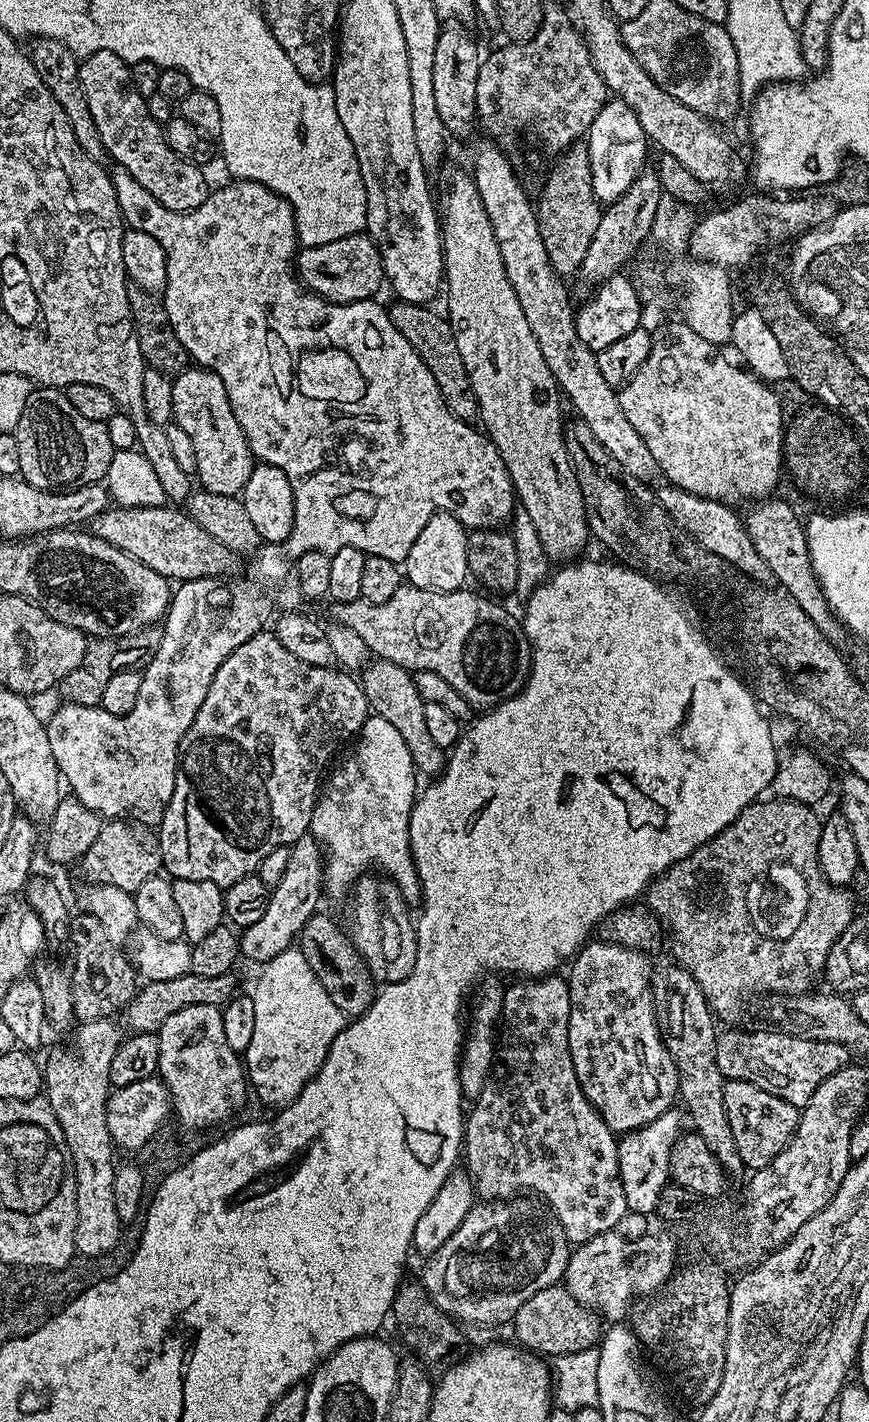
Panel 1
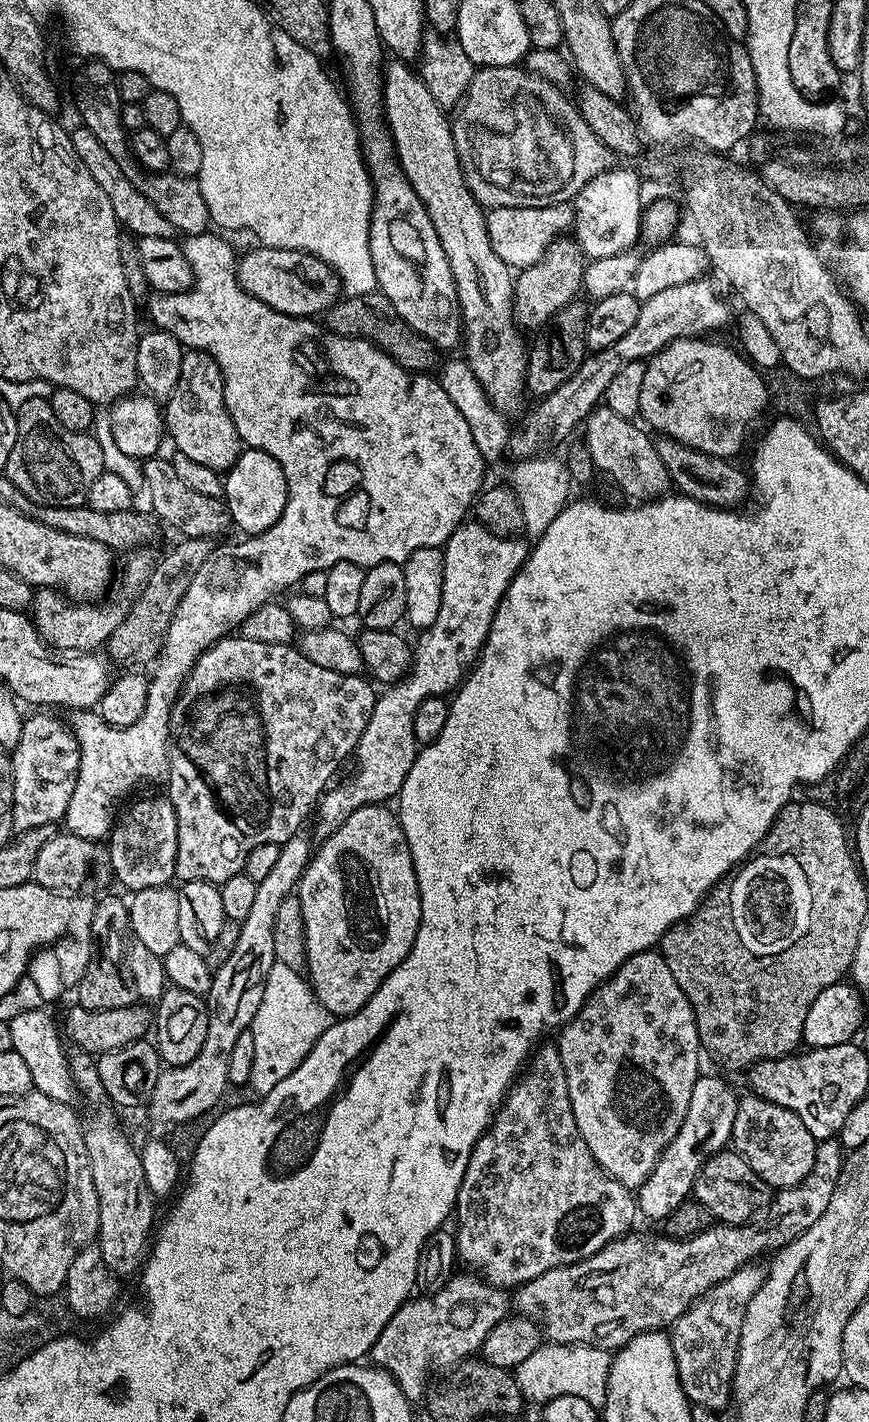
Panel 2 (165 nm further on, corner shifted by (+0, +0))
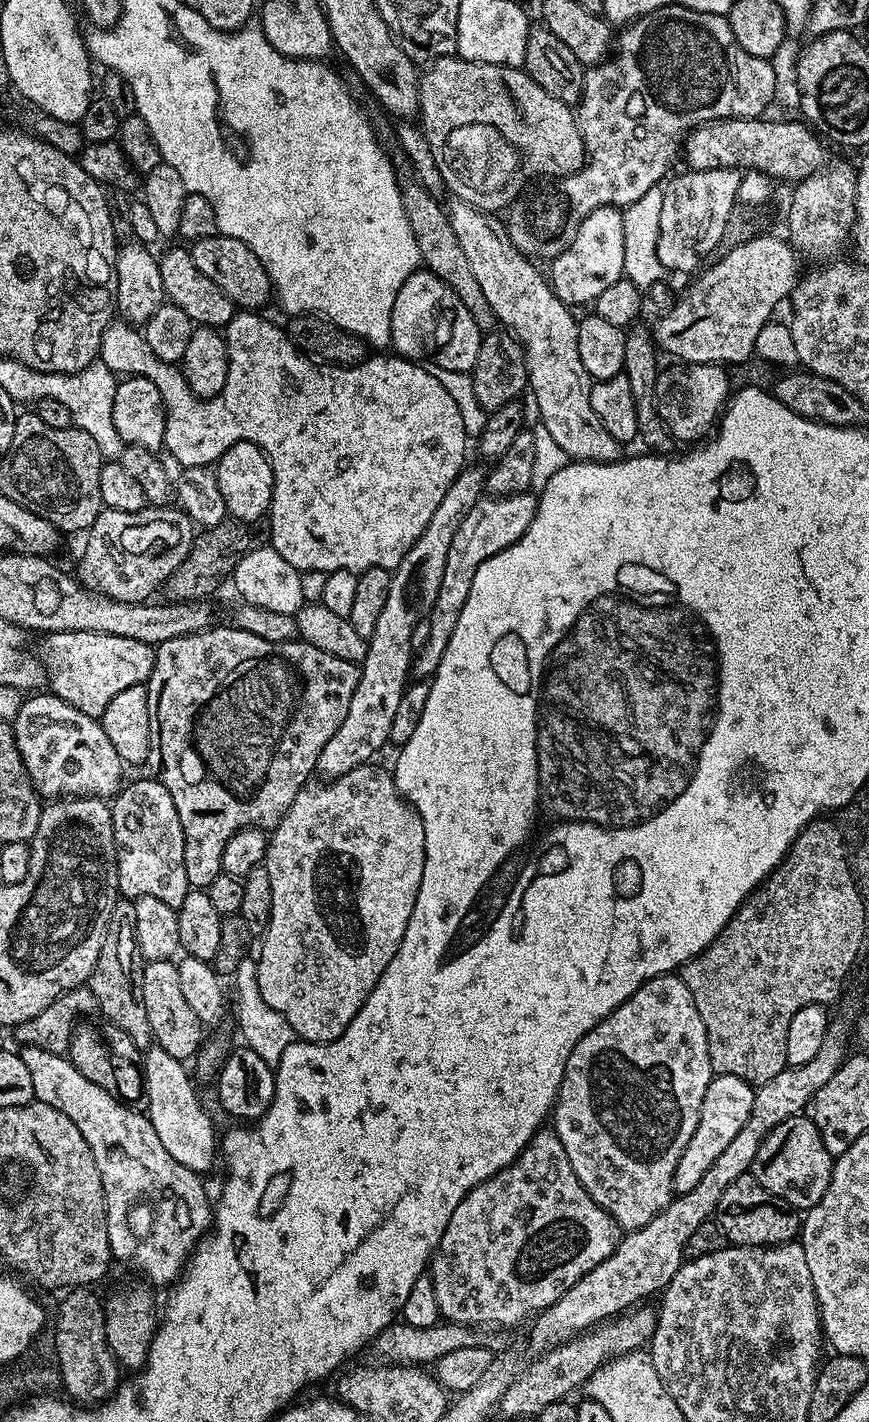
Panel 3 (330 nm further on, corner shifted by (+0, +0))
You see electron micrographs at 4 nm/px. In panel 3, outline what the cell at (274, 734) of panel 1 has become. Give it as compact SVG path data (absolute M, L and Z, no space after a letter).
M235 626L228 628L209 627L207 632L195 632L178 638L170 638L170 642L155 645L156 661L154 670L147 682L148 705L150 706L150 754L147 767L160 772L158 779L162 786L174 798L174 810L178 810L178 822L182 822L184 835L184 857L186 858L186 878L189 889L206 890L214 878L221 874L222 850L226 850L226 842L238 834L243 828L263 828L271 830L290 810L294 798L300 789L309 783L308 775L316 772L316 763L322 754L322 746L334 738L338 726L342 726L342 718L346 718L346 710L350 710L350 698L354 698L354 690L360 681L360 670L357 665L346 662L342 658L334 658L334 654L326 654L314 646L297 638L286 642L266 642L266 638L254 638L246 630Z

